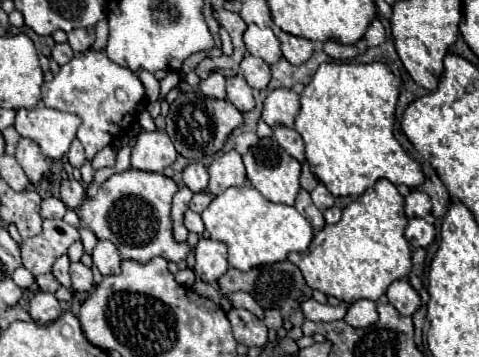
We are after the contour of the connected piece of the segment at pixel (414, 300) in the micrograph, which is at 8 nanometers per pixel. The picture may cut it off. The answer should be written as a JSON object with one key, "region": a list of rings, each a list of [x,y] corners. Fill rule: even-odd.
{"region":[[[406,279],[394,281],[388,287],[386,297],[388,297],[390,305],[396,307],[396,311],[402,315],[412,315],[420,307],[420,295],[412,289],[412,285]]]}

